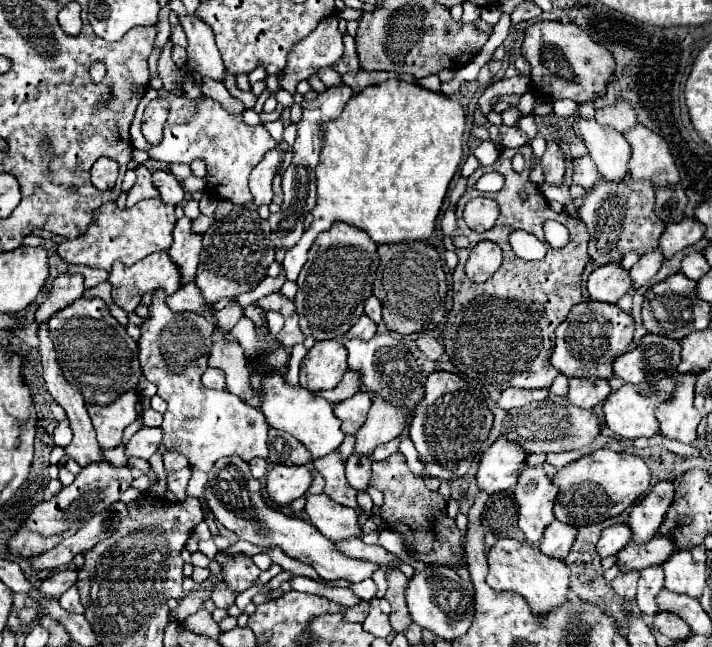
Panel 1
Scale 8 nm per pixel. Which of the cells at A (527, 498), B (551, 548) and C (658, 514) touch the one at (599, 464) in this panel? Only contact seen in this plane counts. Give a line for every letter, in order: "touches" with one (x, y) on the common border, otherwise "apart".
A: touches (555, 497)
B: touches (566, 522)
C: touches (638, 499)

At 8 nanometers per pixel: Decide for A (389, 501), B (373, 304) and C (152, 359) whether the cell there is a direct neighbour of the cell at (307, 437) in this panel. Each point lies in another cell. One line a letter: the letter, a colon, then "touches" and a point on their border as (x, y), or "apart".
A: apart
B: apart
C: touches (264, 417)

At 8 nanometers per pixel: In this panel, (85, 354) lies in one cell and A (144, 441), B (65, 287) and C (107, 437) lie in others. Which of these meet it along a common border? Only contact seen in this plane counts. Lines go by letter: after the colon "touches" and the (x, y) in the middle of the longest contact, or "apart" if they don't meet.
A: apart
B: touches (63, 307)
C: touches (113, 399)

